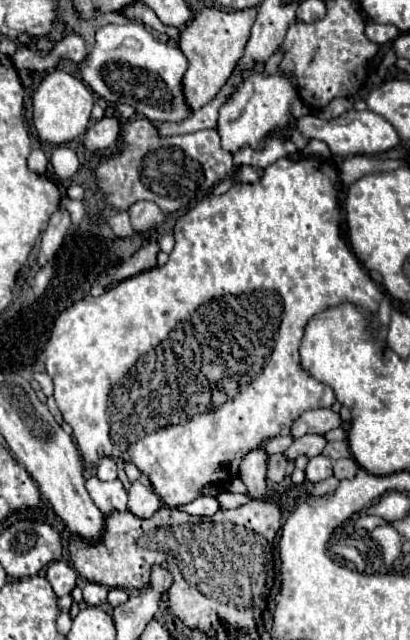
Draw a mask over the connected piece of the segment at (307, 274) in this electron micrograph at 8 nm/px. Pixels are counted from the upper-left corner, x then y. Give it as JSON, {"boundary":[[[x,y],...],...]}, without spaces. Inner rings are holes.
{"boundary":[[[280,158],[270,164],[262,178],[254,184],[234,184],[226,194],[206,196],[192,210],[182,214],[174,226],[174,250],[170,252],[170,260],[164,266],[156,266],[138,276],[122,280],[108,292],[96,298],[84,298],[70,308],[66,308],[54,322],[52,336],[46,344],[46,372],[54,380],[54,398],[64,416],[64,420],[72,426],[80,454],[86,464],[96,464],[102,456],[120,456],[124,462],[134,462],[140,472],[152,482],[156,494],[164,504],[176,508],[180,504],[188,504],[200,496],[206,484],[228,482],[238,474],[240,460],[254,448],[258,448],[266,438],[290,434],[292,422],[312,408],[330,408],[336,402],[332,388],[316,382],[308,372],[300,366],[300,340],[304,334],[306,322],[326,310],[332,304],[340,304],[350,300],[360,304],[368,312],[376,312],[378,304],[384,296],[382,288],[372,282],[368,272],[358,264],[354,252],[348,250],[346,242],[340,236],[340,206],[336,186],[340,184],[340,176],[334,164],[318,164],[310,162],[314,158],[304,160],[288,160]],[[224,394],[234,394],[234,398],[224,402]]]}

